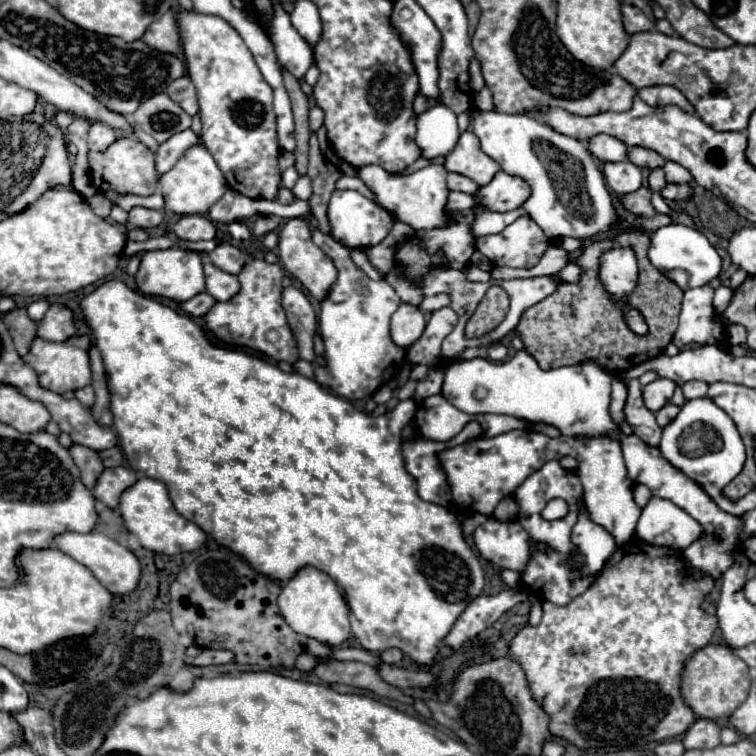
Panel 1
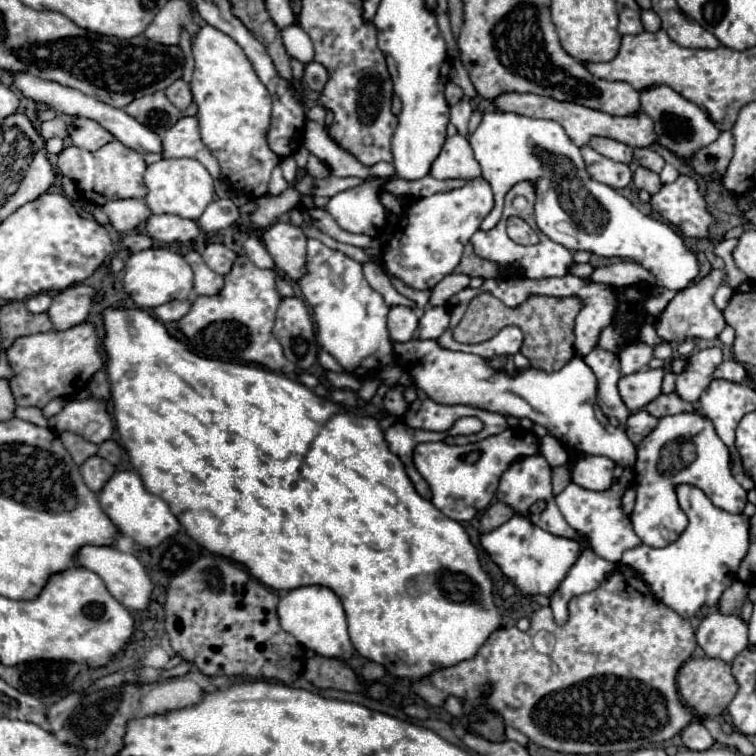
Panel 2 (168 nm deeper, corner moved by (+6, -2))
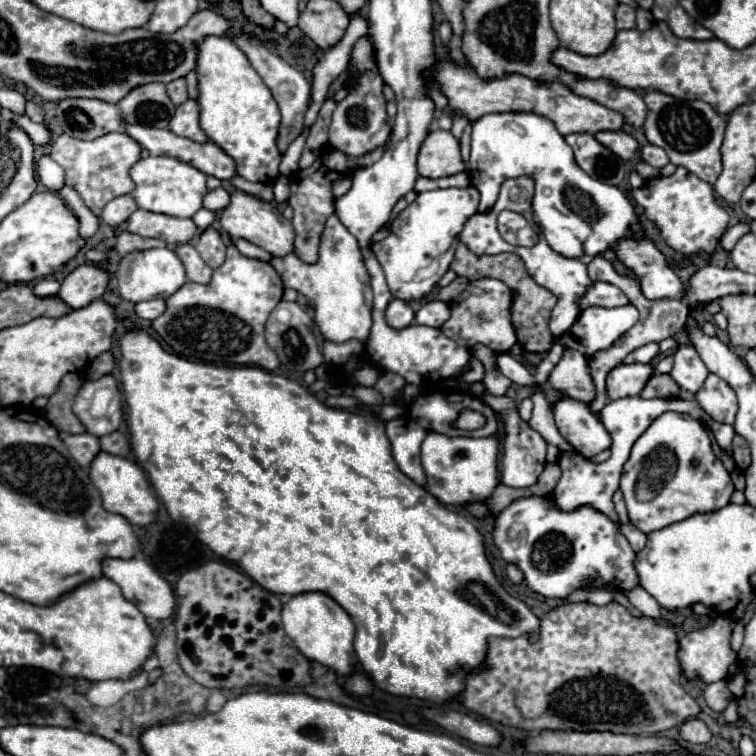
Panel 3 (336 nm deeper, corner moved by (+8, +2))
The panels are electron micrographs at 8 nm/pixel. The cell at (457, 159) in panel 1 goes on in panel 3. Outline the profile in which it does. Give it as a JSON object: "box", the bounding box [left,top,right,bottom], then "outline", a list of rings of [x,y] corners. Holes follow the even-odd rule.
{"box":[417,129,467,179],"outline":[[[435,129],[427,135],[417,157],[417,169],[419,175],[429,179],[449,177],[467,169],[459,153],[459,141],[451,131]]]}

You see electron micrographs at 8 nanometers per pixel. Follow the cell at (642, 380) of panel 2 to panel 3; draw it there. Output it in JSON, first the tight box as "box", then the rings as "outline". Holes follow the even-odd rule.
{"box":[607,363,653,399],"outline":[[[621,363],[607,375],[607,395],[611,399],[639,395],[643,391],[643,387],[647,385],[647,381],[651,379],[651,375],[653,375],[651,365],[641,365],[641,363],[625,365],[625,363]]]}

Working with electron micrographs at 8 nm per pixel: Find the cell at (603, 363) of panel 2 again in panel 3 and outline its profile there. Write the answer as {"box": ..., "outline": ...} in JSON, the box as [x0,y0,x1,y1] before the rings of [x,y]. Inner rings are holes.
{"box":[549,349,595,403],"outline":[[[567,349],[563,359],[549,375],[549,383],[569,397],[591,403],[595,399],[595,381],[591,375],[589,359],[577,349]]]}

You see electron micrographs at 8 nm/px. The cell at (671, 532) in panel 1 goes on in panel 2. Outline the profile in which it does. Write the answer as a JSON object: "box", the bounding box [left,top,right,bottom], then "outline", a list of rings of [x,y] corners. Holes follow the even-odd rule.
{"box":[631,413,747,547],"outline":[[[695,413],[661,417],[659,425],[637,447],[633,473],[637,501],[631,513],[631,523],[639,539],[649,547],[665,547],[673,543],[687,527],[687,517],[681,511],[675,495],[677,485],[689,483],[699,487],[715,507],[727,513],[743,513],[747,503],[747,491],[731,475],[729,449],[715,433],[713,423]]]}

